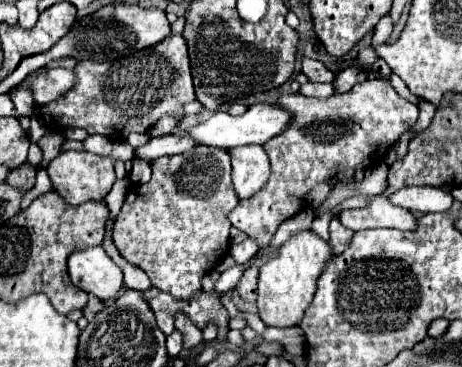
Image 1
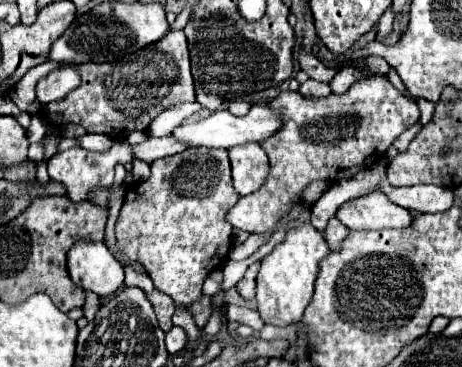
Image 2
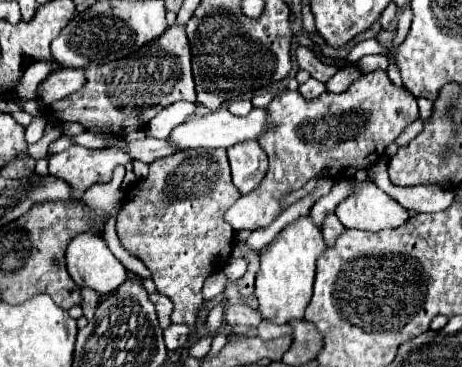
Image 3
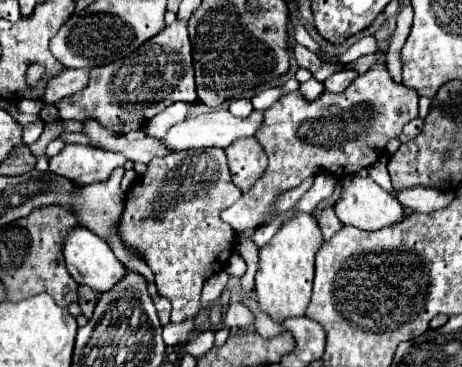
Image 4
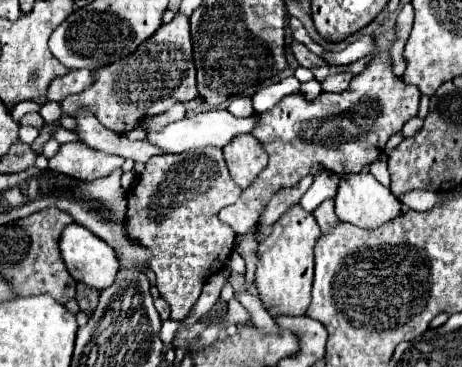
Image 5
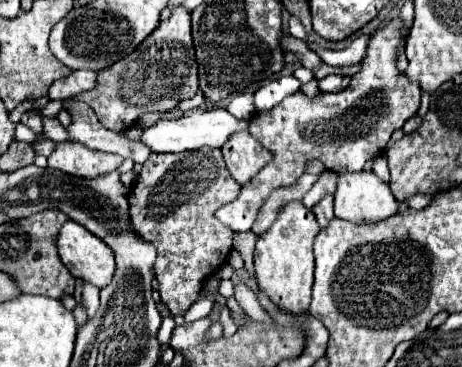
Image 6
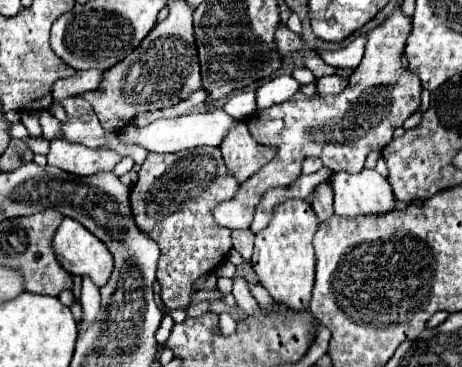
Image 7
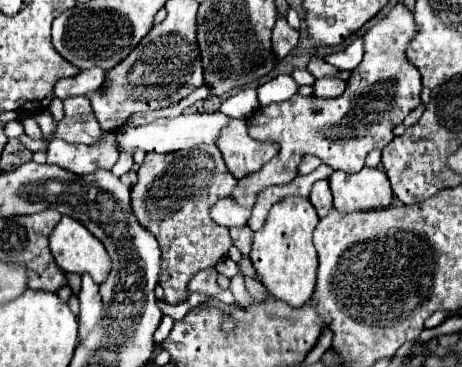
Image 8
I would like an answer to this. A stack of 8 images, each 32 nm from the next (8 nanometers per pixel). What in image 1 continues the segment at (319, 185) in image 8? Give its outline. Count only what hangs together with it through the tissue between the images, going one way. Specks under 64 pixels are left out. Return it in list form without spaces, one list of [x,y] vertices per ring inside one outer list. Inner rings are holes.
[[[332,218],[332,222],[330,222],[330,246],[336,254],[340,254],[340,252],[344,252],[344,248],[348,248],[348,240],[352,240],[352,236],[354,236],[352,230],[344,228],[338,218]]]

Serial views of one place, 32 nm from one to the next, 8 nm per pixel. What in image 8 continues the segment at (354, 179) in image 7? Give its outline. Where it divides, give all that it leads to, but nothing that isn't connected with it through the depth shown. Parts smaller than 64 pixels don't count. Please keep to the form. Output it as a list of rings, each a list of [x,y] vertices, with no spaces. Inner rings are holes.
[[[364,166],[358,174],[334,172],[330,176],[334,208],[338,212],[364,212],[392,206],[394,194],[384,172]]]

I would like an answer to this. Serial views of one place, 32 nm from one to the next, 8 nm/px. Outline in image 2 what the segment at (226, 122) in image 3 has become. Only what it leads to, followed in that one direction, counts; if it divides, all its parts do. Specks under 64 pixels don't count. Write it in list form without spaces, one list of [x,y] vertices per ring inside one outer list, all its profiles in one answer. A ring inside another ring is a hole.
[[[252,104],[250,112],[246,116],[232,116],[228,110],[216,110],[214,114],[210,114],[204,120],[192,122],[192,124],[180,124],[178,128],[174,128],[174,138],[188,142],[190,146],[206,146],[206,148],[232,148],[232,146],[240,146],[246,142],[262,142],[268,136],[276,134],[276,130],[282,126],[284,118],[282,114],[274,112],[268,104]]]

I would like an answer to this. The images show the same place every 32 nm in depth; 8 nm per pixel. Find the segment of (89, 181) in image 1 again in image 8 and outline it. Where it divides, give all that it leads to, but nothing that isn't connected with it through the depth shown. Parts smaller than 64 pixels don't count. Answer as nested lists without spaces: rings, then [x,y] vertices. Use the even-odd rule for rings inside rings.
[[[106,134],[94,146],[86,144],[67,143],[61,139],[52,139],[48,142],[48,164],[56,164],[74,174],[88,174],[98,168],[112,170],[118,162],[118,150],[114,146],[114,136]]]

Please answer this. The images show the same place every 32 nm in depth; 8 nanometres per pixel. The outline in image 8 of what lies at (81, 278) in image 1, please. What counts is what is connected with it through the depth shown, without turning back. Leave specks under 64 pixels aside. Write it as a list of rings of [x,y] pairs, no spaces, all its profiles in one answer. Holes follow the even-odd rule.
[[[62,216],[60,224],[52,230],[50,250],[62,270],[74,274],[90,274],[96,284],[102,284],[112,268],[104,244],[80,222],[68,216]]]

